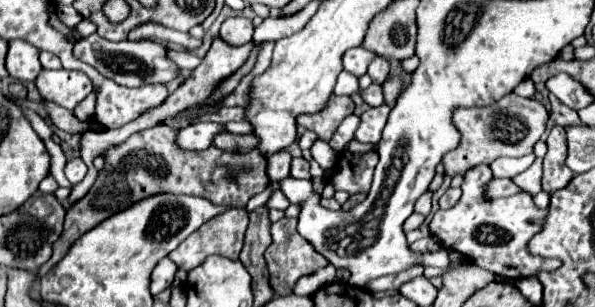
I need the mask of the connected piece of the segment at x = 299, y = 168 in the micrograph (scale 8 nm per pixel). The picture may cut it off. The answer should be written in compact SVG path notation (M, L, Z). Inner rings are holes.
M292 158L292 168L290 168L290 176L292 178L300 178L300 180L310 180L310 164L304 158Z

